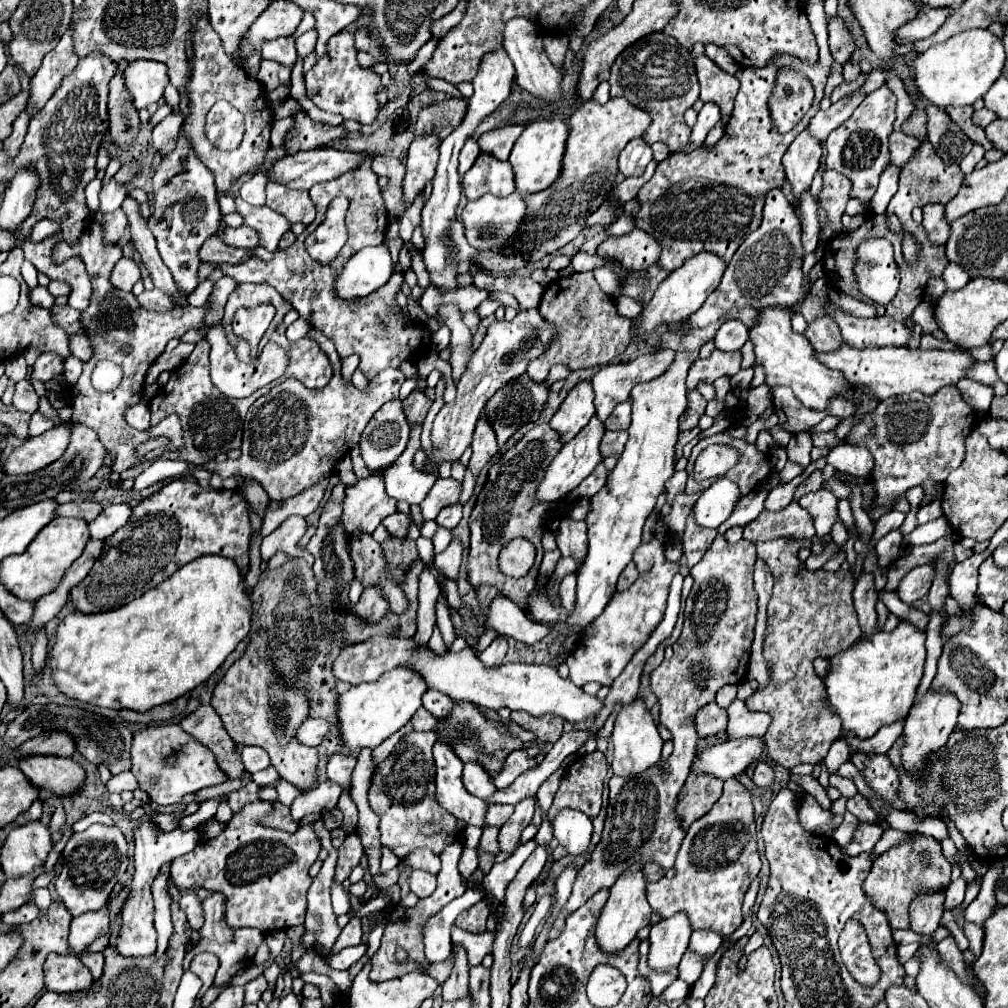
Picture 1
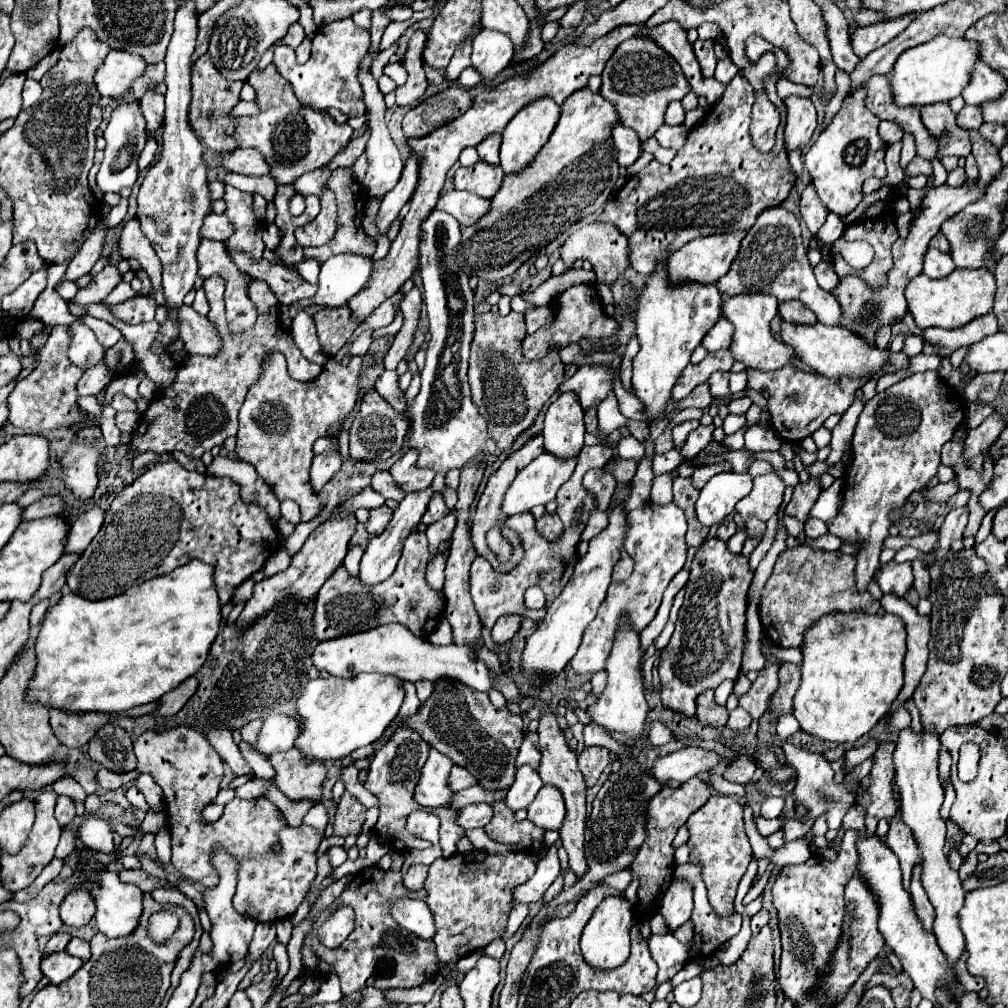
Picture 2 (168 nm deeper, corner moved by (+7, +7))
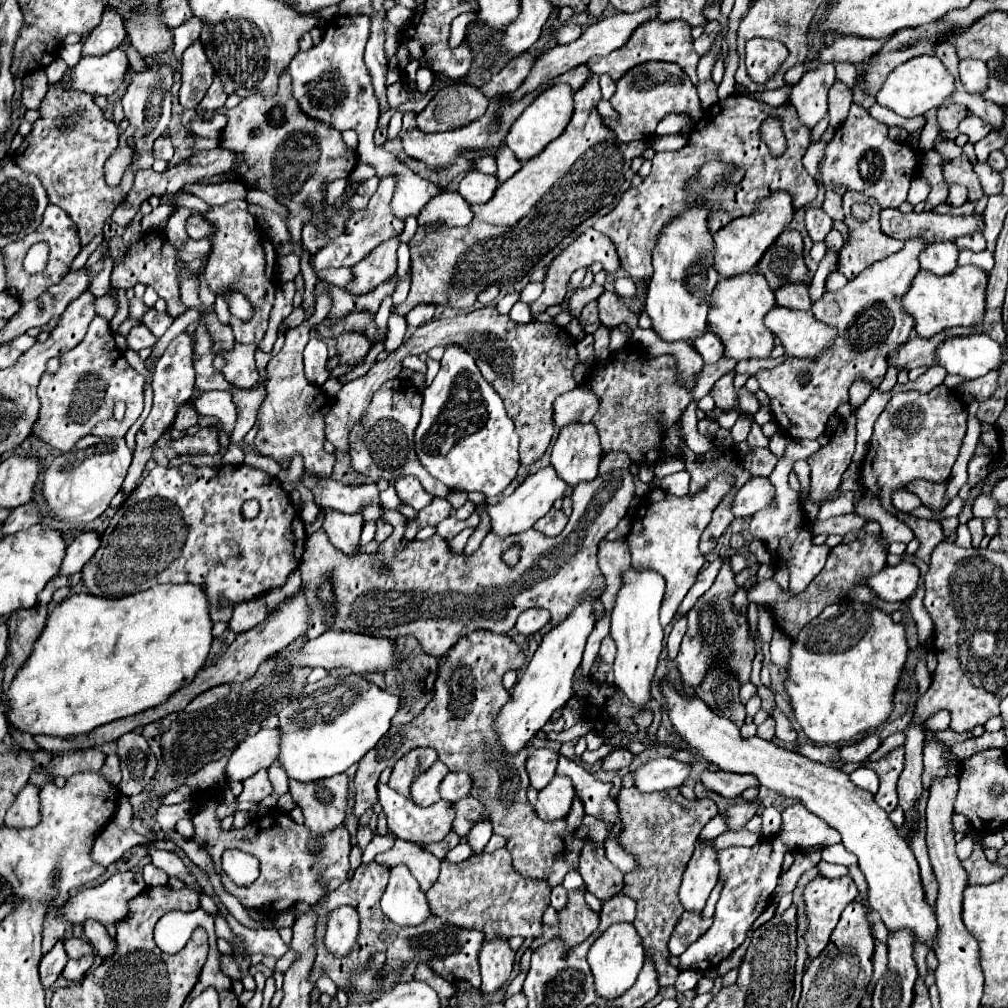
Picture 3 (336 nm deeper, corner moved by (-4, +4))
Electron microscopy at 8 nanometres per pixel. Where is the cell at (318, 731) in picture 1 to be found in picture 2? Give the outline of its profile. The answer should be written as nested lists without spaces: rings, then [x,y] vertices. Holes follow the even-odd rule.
[[[272,714],[264,720],[262,730],[258,732],[256,742],[252,744],[252,750],[264,756],[270,756],[272,752],[290,750],[292,742],[296,740],[296,732],[300,732],[300,724],[296,724],[294,718]]]

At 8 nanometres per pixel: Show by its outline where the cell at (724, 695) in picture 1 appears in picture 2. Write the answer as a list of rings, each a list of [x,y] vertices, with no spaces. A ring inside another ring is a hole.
[[[726,680],[724,684],[720,684],[720,686],[716,688],[716,702],[720,702],[722,706],[726,706],[726,700],[728,700],[728,696],[732,694],[732,688],[734,688],[734,682],[732,682],[732,680]]]

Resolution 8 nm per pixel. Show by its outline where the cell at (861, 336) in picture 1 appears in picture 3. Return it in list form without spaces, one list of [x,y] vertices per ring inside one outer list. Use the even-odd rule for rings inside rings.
[[[783,229],[779,239],[765,251],[763,259],[753,267],[753,273],[765,275],[771,291],[783,287],[783,283],[811,285],[811,275],[803,257],[803,237],[797,229]]]

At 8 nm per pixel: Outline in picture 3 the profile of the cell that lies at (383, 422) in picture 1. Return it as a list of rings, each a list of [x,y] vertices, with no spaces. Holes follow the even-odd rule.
[[[391,379],[379,387],[379,391],[373,395],[371,407],[365,411],[361,421],[353,427],[349,435],[351,443],[351,465],[361,475],[369,477],[371,481],[395,481],[399,475],[417,475],[423,489],[427,493],[433,493],[437,497],[445,497],[449,493],[449,487],[439,483],[433,475],[427,475],[427,469],[419,463],[413,447],[413,435],[415,427],[419,423],[419,411],[421,411],[421,393],[411,385],[409,379]]]

